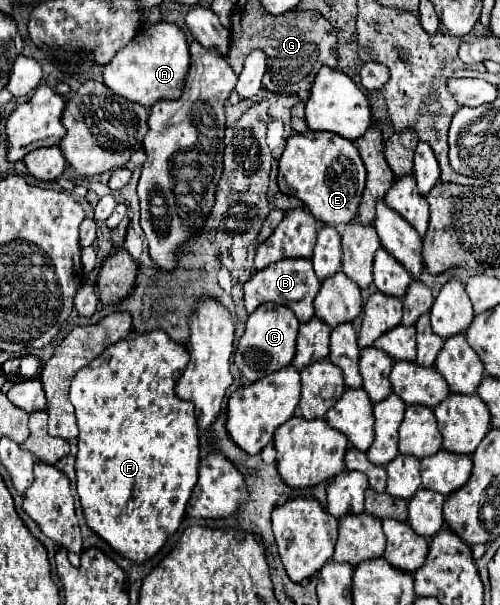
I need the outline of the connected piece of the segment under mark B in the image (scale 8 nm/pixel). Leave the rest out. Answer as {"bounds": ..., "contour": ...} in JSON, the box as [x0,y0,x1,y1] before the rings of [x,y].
{"bounds":[244,260,320,322],"contour":[[[278,260],[272,266],[266,266],[262,270],[258,270],[246,284],[244,284],[244,306],[248,312],[254,312],[260,304],[282,304],[288,306],[296,318],[300,322],[310,322],[310,318],[314,316],[314,308],[312,302],[316,298],[320,290],[318,278],[312,270],[312,262],[310,260]]]}

